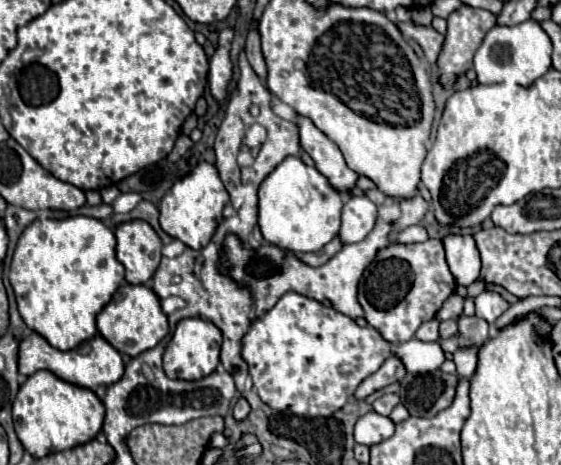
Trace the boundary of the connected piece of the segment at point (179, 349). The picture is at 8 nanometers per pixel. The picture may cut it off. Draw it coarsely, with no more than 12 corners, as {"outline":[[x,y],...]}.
{"outline":[[181,319],[163,353],[171,379],[199,381],[219,365],[221,331]]}

